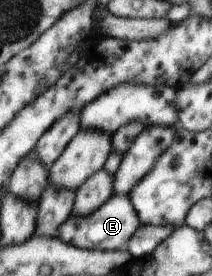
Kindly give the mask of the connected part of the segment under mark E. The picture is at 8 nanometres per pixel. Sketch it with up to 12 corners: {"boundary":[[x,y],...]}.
{"boundary":[[113,194],[89,216],[71,214],[63,242],[125,249],[142,225],[130,196]]}

